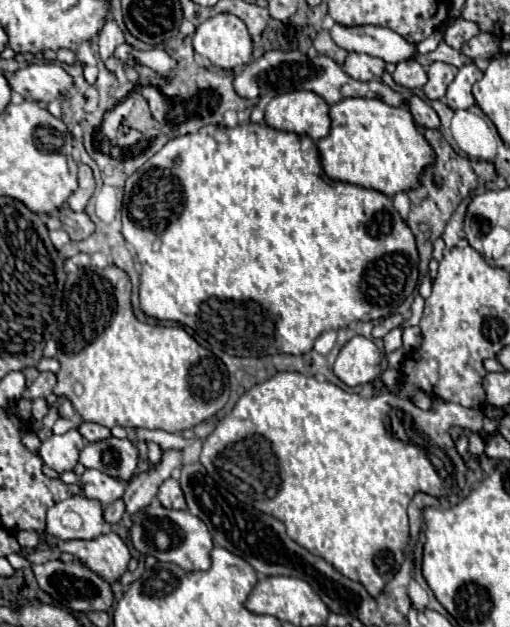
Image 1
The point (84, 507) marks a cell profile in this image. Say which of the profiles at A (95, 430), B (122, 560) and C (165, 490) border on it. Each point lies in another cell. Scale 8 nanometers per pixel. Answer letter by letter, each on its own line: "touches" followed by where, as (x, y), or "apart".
A: apart
B: touches (80, 539)
C: apart

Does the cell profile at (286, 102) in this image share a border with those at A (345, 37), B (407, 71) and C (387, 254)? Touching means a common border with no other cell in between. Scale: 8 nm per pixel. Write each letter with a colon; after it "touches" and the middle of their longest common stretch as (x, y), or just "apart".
A: apart
B: apart
C: touches (289, 131)

